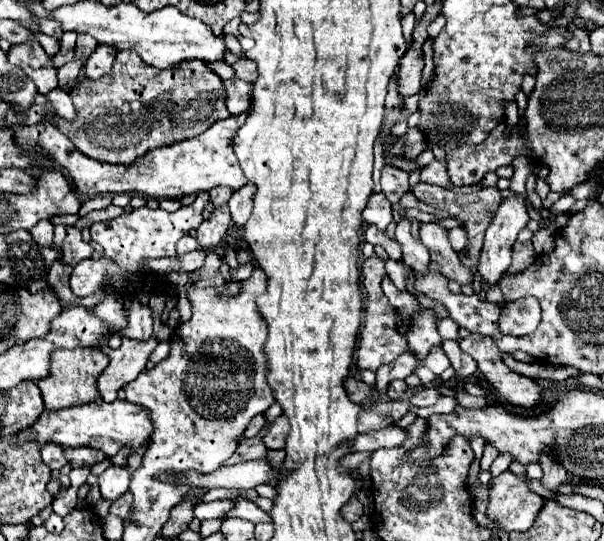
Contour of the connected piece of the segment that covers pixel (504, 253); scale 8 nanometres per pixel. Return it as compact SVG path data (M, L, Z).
M516 192L504 198L504 202L500 202L496 208L496 214L492 214L478 262L478 272L490 284L496 284L508 270L516 236L522 228L526 228L528 220L526 196Z

